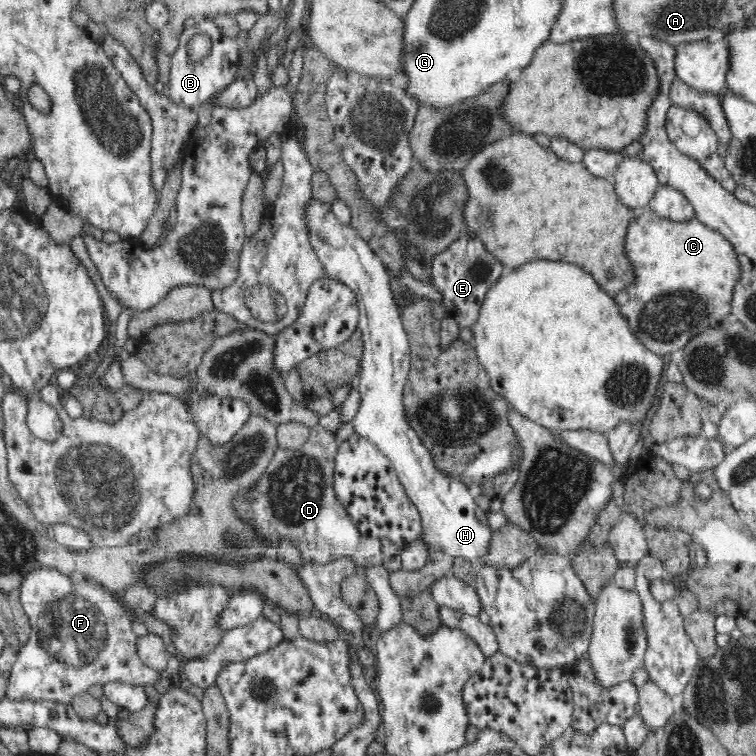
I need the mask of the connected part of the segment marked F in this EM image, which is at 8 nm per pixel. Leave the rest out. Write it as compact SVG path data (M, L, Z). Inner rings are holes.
M42 568L42 570L38 569L30 571L30 574L26 574L26 578L24 578L24 582L22 582L20 590L19 600L21 601L23 609L26 611L26 614L29 617L32 632L30 633L29 641L22 645L22 648L20 648L20 652L16 655L14 660L15 663L10 669L10 672L7 674L7 699L31 699L38 701L50 700L70 705L74 696L85 696L85 694L88 694L88 689L91 686L94 686L94 684L100 684L104 686L106 683L112 681L120 681L134 685L152 685L154 682L156 682L156 678L162 678L162 672L164 672L163 670L152 670L149 666L146 666L144 663L142 663L142 659L138 657L137 636L132 631L132 621L130 620L130 617L126 615L124 607L118 603L117 598L112 597L112 595L110 595L109 592L99 583L94 582L93 580L89 580L87 582L84 576L82 576L80 573L64 575L58 570L54 570L52 568Z

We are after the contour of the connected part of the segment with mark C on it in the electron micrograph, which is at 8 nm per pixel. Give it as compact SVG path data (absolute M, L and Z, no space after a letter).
M649 206L637 211L626 228L624 254L634 270L634 281L616 296L617 307L638 341L654 353L670 354L683 348L698 332L714 328L718 322L730 317L734 284L740 276L740 263L732 243L696 217L686 222L674 222L658 216Z

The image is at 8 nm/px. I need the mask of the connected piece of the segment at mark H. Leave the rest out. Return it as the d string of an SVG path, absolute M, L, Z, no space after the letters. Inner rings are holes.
M312 199L305 208L307 214L307 228L311 245L316 251L320 262L323 264L326 277L338 279L347 287L354 290L359 310L358 328L362 332L364 350L361 359L360 382L358 385L361 403L351 424L356 428L360 436L372 440L372 442L390 459L390 463L400 479L410 501L417 507L421 514L422 533L420 539L431 552L442 552L444 556L451 559L463 557L468 560L478 560L489 552L493 532L489 528L489 520L484 510L476 505L474 498L470 495L468 487L458 478L450 474L444 474L438 466L434 465L434 458L421 438L414 433L414 429L406 421L406 413L402 402L402 392L406 378L409 378L411 366L411 352L409 338L403 329L401 314L398 311L392 286L390 285L390 274L388 268L381 262L376 252L350 225L340 222L328 203L322 203Z

